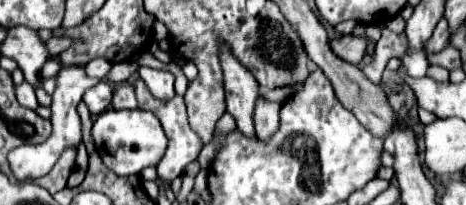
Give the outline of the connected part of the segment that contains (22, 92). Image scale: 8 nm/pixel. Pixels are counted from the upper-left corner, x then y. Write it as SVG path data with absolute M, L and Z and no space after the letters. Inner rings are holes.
M24 81L22 85L18 85L18 87L16 87L16 97L18 97L20 105L24 105L24 107L28 107L28 109L38 109L38 107L40 107L40 105L38 105L38 101L36 101L34 89L30 89L26 81Z

